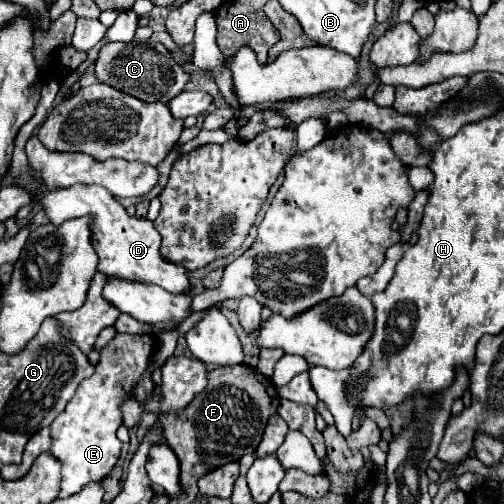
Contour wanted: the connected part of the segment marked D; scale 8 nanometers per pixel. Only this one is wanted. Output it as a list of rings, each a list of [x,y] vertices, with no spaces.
[[[28,167],[28,177],[32,179],[32,183],[24,183],[20,185],[22,189],[26,189],[32,197],[32,201],[38,201],[48,217],[48,221],[52,225],[60,225],[64,219],[70,219],[70,217],[92,217],[94,221],[90,223],[90,231],[92,231],[92,245],[94,245],[94,251],[96,255],[100,257],[98,261],[98,271],[104,273],[104,275],[120,275],[122,279],[136,279],[136,281],[142,281],[142,283],[154,283],[154,285],[160,285],[162,289],[166,291],[172,291],[172,293],[184,293],[188,289],[188,277],[186,277],[186,271],[184,267],[176,267],[174,263],[168,263],[162,259],[160,255],[160,235],[154,227],[152,221],[148,219],[138,219],[138,217],[130,217],[126,213],[126,209],[118,203],[116,197],[112,197],[104,187],[100,185],[72,185],[72,187],[56,187],[56,189],[46,189],[46,185],[34,175],[34,169]]]

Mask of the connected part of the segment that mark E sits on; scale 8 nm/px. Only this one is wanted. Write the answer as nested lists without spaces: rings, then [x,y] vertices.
[[[116,335],[100,351],[100,363],[96,365],[94,375],[80,383],[66,409],[52,421],[52,447],[48,449],[48,455],[62,463],[58,499],[78,493],[88,483],[110,477],[122,449],[122,443],[116,437],[116,429],[122,425],[120,403],[132,395],[134,385],[152,359],[154,345],[156,339],[152,335]]]

